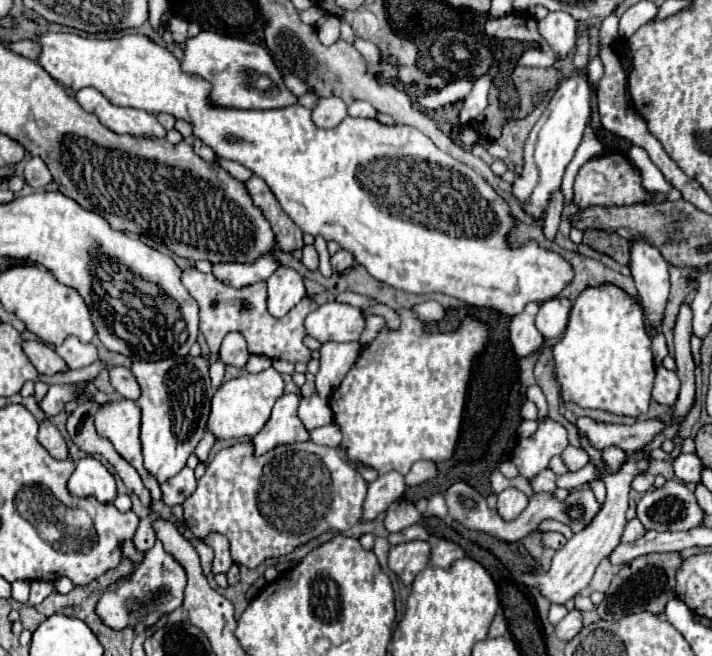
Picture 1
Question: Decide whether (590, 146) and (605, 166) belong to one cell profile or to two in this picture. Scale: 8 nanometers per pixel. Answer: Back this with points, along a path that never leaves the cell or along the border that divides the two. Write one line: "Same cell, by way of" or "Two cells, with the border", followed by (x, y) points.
Two cells, with the border (573, 201), (573, 186), (577, 172), (579, 172), (579, 170), (585, 164), (587, 164), (587, 162), (604, 156), (604, 153), (608, 151)

